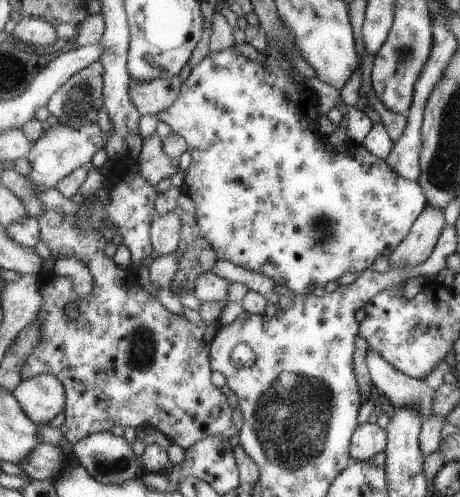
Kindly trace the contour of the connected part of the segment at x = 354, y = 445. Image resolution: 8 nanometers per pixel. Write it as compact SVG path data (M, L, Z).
M361 422L355 428L354 436L351 436L350 456L352 460L368 460L378 452L386 448L385 429L379 428L377 424Z

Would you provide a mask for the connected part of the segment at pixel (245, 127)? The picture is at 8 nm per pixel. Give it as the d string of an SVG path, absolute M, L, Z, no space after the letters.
M234 46L221 51L209 51L205 58L190 70L187 79L181 82L181 91L174 103L157 112L157 119L167 124L174 134L181 136L188 147L191 163L183 172L182 192L195 204L194 218L200 235L217 254L218 260L262 274L270 278L274 286L283 285L297 296L311 294L317 286L337 280L343 273L361 273L371 268L378 256L389 257L389 254L406 239L415 220L426 209L426 196L417 181L405 180L398 176L385 161L367 152L361 143L357 144L347 139L340 146L329 144L327 136L318 133L315 128L318 114L315 109L314 92L307 87L305 79L301 81L291 78L291 74L297 72L285 56L271 53L265 56L265 64L257 64L241 56Z

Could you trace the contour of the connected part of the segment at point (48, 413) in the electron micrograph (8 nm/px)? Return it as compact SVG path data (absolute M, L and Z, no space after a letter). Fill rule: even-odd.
M49 374L23 380L12 394L36 424L49 425L59 412L64 412L67 405L66 389L62 381Z

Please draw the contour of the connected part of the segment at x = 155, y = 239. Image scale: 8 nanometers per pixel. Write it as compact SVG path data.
M173 211L154 212L150 224L150 246L159 256L174 252L180 238L180 218Z

